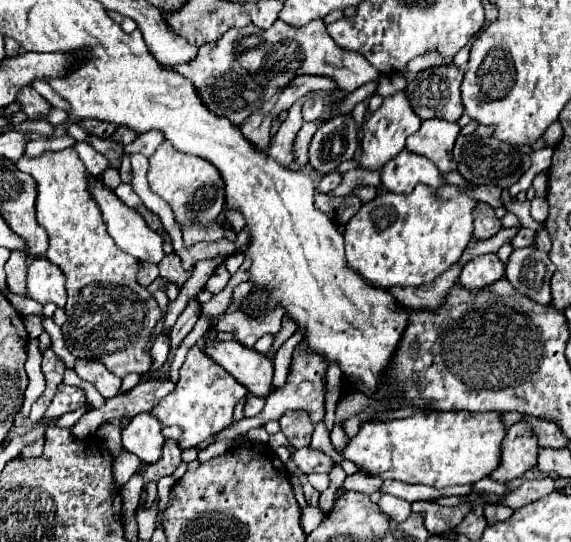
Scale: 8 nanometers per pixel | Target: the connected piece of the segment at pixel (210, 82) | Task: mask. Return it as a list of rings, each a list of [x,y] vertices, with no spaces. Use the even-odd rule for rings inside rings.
[[[277,19],[265,31],[253,25],[243,29],[229,29],[219,41],[199,47],[199,55],[191,63],[177,65],[173,69],[191,79],[203,103],[213,113],[227,117],[233,125],[241,125],[257,109],[257,105],[271,99],[297,75],[309,73],[333,77],[347,93],[373,79],[379,79],[377,69],[373,69],[369,61],[361,57],[361,53],[347,51],[331,39],[321,19],[311,21],[305,27],[293,27]],[[253,49],[267,51],[265,61],[261,61],[257,73],[253,73]]]

